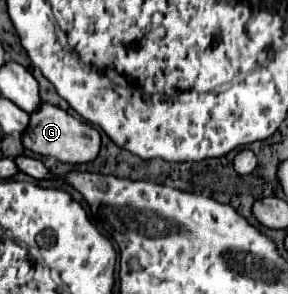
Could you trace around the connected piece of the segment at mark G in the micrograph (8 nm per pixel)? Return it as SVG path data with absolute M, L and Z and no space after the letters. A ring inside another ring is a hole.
M41 103L39 109L35 113L31 113L29 127L27 127L27 131L21 133L21 143L25 149L29 149L41 157L55 157L57 161L79 165L79 163L93 161L97 157L99 147L101 147L101 137L99 137L97 129L93 129L89 123L75 119L73 115L69 115L67 111L63 111L55 105Z

